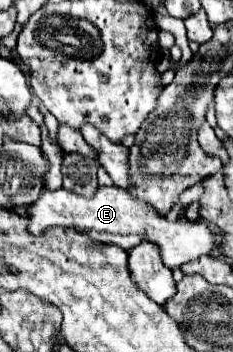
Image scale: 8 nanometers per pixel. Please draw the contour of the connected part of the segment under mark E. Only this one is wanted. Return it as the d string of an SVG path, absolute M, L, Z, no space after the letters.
M100 187L92 199L80 197L72 191L44 191L36 203L28 207L28 231L32 235L42 233L48 225L64 225L74 227L80 233L86 233L94 241L114 243L122 249L132 249L140 245L140 241L150 241L160 247L160 255L166 267L174 269L182 263L198 259L202 255L212 255L216 251L216 235L200 221L200 223L178 223L160 217L150 205L130 195L120 187Z

